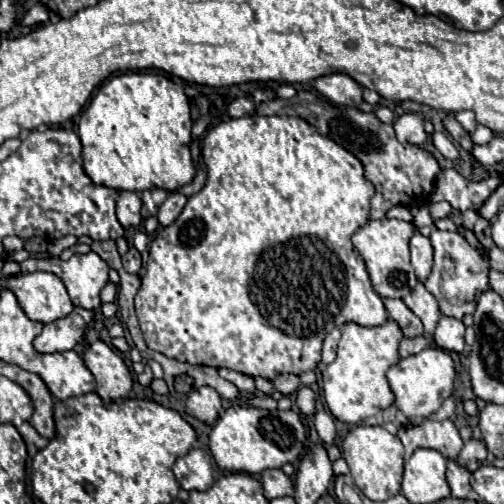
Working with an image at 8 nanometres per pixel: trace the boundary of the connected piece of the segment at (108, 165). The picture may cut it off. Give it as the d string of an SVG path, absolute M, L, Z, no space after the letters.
M125 72L108 79L92 97L90 105L82 111L78 135L82 141L82 159L86 175L102 187L126 189L126 191L146 191L164 189L168 193L178 191L182 185L196 177L196 167L190 155L190 101L184 95L184 87L174 83L168 75L149 72Z

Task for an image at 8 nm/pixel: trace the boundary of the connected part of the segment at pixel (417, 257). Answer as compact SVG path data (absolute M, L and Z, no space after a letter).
M416 231L410 239L410 253L412 253L412 265L416 269L416 277L424 281L430 275L432 269L432 245L430 239L424 237L420 231Z

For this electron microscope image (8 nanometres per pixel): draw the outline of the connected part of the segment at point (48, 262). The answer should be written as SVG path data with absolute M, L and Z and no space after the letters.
M94 251L86 255L74 253L68 261L62 261L58 257L50 257L50 259L30 257L24 263L20 263L20 267L22 267L22 273L52 271L64 281L74 307L92 309L92 311L100 309L98 295L108 281L110 267L98 253Z

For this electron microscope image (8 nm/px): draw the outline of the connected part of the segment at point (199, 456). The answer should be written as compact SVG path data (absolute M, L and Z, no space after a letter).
M192 449L184 457L178 457L172 471L180 487L186 491L208 491L214 483L212 455L204 449Z

